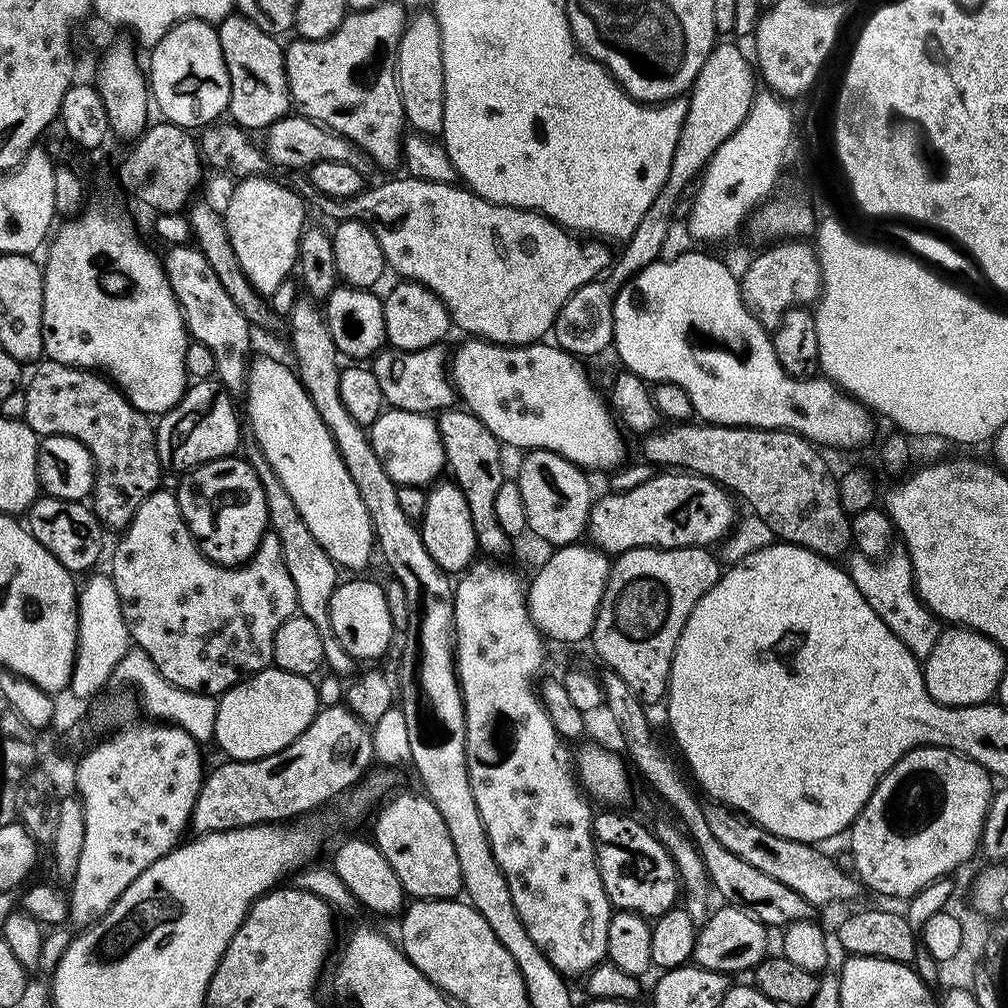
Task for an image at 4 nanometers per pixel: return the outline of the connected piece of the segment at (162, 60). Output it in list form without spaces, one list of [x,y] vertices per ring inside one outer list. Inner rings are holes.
[[[180,20],[156,44],[151,45],[152,61],[146,64],[146,79],[150,85],[150,96],[160,107],[165,121],[180,128],[200,130],[219,121],[228,112],[231,98],[231,78],[223,61],[222,46],[216,28],[205,20]]]

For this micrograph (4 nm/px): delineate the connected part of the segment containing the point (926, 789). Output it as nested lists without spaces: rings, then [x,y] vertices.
[[[913,748],[876,783],[866,806],[851,826],[851,850],[859,883],[877,897],[911,898],[940,877],[954,873],[959,864],[977,855],[993,791],[993,777],[978,762],[967,760],[949,748]]]

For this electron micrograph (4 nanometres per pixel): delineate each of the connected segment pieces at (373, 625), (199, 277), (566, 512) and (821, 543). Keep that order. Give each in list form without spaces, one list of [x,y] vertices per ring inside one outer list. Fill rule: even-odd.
[[[348,580],[345,582],[337,583],[334,594],[330,598],[330,622],[332,623],[332,629],[336,635],[336,640],[342,642],[342,646],[348,653],[351,654],[353,661],[360,662],[360,660],[372,660],[368,662],[376,662],[380,655],[387,650],[392,644],[392,635],[394,635],[394,629],[392,627],[392,619],[390,618],[390,606],[386,602],[386,594],[384,593],[383,587],[378,583],[375,584],[372,580]]]
[[[187,243],[177,244],[167,251],[168,256],[163,257],[164,273],[168,275],[170,286],[180,304],[189,337],[195,343],[210,346],[210,354],[214,354],[215,375],[221,385],[233,394],[243,393],[248,382],[250,353],[253,351],[248,320],[234,306],[233,299],[226,294],[225,287],[218,282],[213,267],[198,247]]]
[[[545,448],[525,451],[519,457],[514,479],[518,490],[522,490],[528,531],[544,538],[553,546],[577,543],[585,535],[594,503],[588,476],[585,469]]]
[[[672,422],[668,426],[643,437],[644,456],[650,463],[661,464],[659,467],[664,470],[687,470],[716,481],[741,501],[744,499],[754,515],[770,526],[773,537],[783,543],[809,548],[825,558],[836,558],[844,547],[851,545],[852,522],[838,498],[837,473],[832,473],[825,453],[805,436],[786,428],[731,428],[728,424],[707,422]]]

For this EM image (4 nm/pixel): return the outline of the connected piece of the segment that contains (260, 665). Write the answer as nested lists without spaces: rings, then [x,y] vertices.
[[[157,490],[138,506],[138,510],[132,515],[132,521],[128,527],[123,529],[120,541],[116,544],[116,549],[112,552],[112,569],[110,575],[112,585],[120,599],[124,621],[128,627],[128,635],[134,641],[134,644],[140,647],[153,659],[154,666],[161,672],[164,679],[168,679],[175,687],[182,690],[192,691],[194,694],[219,697],[221,694],[230,691],[232,687],[252,677],[257,672],[264,670],[272,664],[272,651],[274,650],[274,634],[286,618],[297,615],[296,595],[294,594],[294,581],[290,579],[290,570],[286,570],[286,562],[282,558],[282,542],[278,534],[270,530],[265,532],[260,540],[258,550],[245,564],[239,566],[229,566],[226,564],[216,564],[200,549],[196,539],[190,534],[188,524],[182,518],[178,510],[178,502],[171,491]]]

